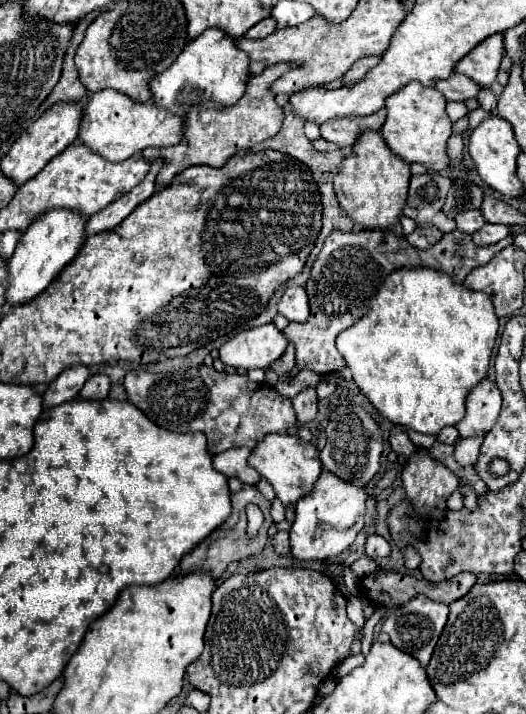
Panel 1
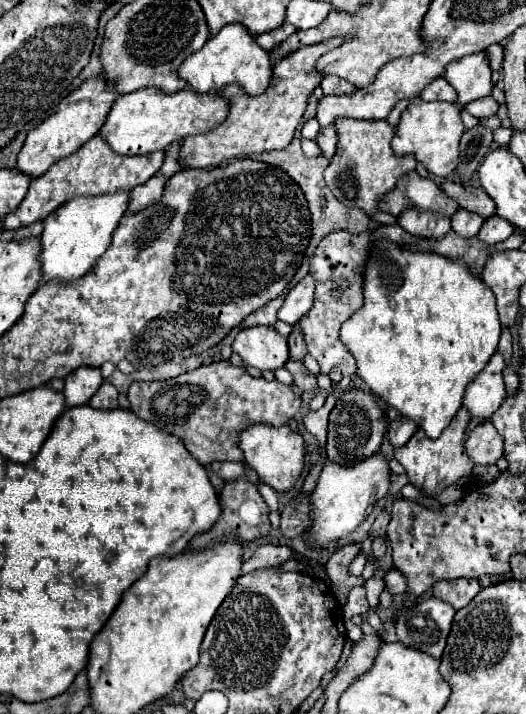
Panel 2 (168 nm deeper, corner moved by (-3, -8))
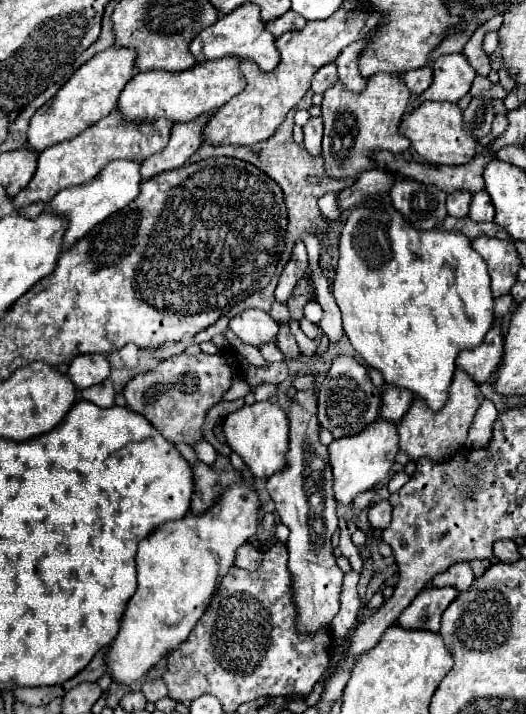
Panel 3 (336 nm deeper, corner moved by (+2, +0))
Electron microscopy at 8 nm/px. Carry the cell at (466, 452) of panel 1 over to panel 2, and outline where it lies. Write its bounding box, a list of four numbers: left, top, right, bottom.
[466,420,502,466]

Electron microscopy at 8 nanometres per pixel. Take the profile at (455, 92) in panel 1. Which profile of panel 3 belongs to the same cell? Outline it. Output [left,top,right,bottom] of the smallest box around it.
[403,66,433,96]

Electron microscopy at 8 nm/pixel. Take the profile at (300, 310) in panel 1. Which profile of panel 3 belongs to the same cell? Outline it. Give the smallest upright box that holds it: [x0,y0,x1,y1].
[275,240,307,302]

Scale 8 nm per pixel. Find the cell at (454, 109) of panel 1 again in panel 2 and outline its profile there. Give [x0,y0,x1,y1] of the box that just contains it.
[464,96,498,118]

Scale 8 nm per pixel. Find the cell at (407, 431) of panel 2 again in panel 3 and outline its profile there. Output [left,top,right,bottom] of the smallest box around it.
[381,382,413,424]

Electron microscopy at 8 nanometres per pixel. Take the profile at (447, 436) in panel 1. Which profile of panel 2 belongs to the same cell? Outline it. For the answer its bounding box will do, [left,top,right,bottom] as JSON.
[394,408,474,496]

